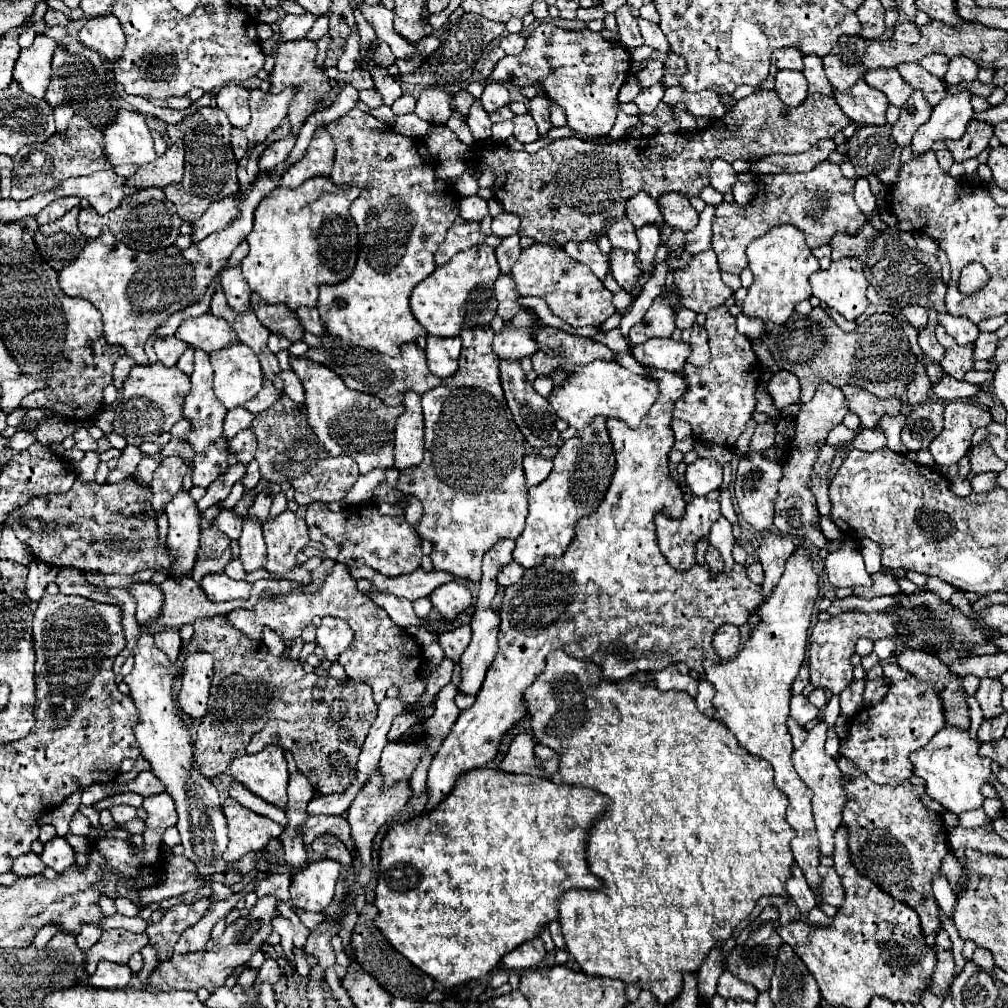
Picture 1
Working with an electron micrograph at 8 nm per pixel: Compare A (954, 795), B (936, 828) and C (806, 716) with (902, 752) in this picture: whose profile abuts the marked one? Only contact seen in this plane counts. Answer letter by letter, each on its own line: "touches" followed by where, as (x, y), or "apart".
A: touches (920, 748)
B: touches (875, 781)
C: apart

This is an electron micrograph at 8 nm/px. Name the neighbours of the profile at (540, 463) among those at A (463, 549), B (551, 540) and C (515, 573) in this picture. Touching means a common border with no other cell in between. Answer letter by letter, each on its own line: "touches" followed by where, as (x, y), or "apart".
A: touches (523, 471)
B: touches (546, 476)
C: apart

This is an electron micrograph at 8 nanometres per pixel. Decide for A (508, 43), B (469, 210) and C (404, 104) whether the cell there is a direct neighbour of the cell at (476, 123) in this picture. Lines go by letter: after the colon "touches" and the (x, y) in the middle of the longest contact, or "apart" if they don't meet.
A: apart
B: apart
C: apart

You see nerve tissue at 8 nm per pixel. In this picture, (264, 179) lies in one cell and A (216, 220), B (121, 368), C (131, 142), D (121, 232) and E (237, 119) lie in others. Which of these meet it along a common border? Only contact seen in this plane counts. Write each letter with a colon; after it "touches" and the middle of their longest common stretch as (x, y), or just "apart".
A: touches (223, 227)
B: touches (131, 357)
C: apart
D: touches (125, 243)
E: apart

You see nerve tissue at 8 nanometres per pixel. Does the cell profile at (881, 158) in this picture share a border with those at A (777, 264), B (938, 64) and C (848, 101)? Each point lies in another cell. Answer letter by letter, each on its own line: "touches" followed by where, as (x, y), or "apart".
A: apart
B: apart
C: touches (872, 125)

